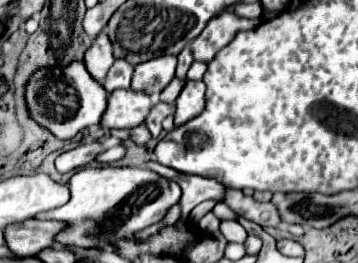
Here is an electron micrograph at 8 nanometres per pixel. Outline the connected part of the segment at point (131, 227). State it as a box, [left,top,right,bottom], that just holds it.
[42,167,180,247]

